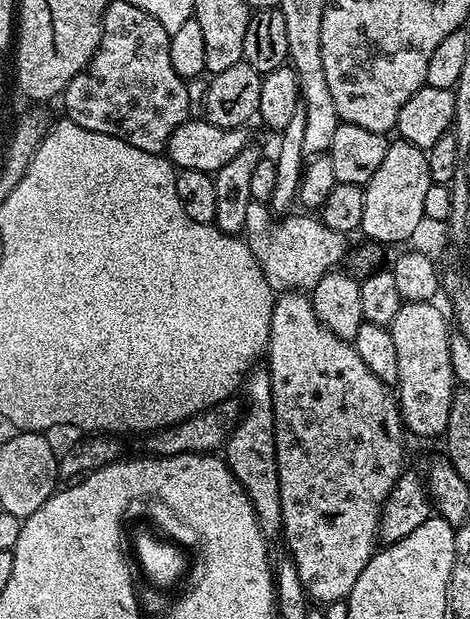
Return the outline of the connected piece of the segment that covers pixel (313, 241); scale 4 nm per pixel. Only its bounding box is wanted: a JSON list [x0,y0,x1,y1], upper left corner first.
[243,201,348,294]

